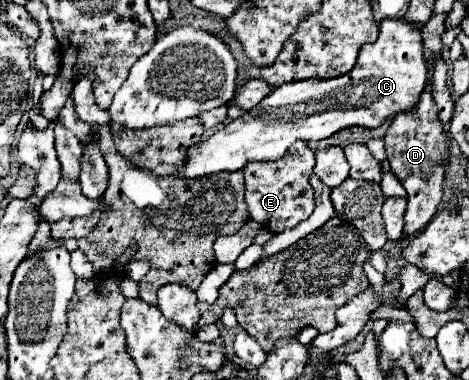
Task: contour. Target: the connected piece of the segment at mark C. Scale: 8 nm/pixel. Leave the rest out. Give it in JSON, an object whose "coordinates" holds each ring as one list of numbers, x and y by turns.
{"coordinates":[[383,20,379,24,379,38,373,44,365,44,361,48,357,64,353,72,347,72,345,76,329,78,329,80,301,80,301,82,289,82,279,88,275,88,265,100,261,100,259,106,249,110,243,118,237,118,229,124,225,124,219,132,215,132,209,140,193,146,187,150,187,164,183,172,179,172,181,178,201,178,215,172,233,172,245,168,247,162,257,160,277,160,285,156,289,146,295,140,325,140,331,138,335,132,363,126,363,128,379,128,385,120,401,114,411,112,417,106,417,98,421,98,421,92,427,86,427,74,429,66,421,50,421,30,403,20]]}

